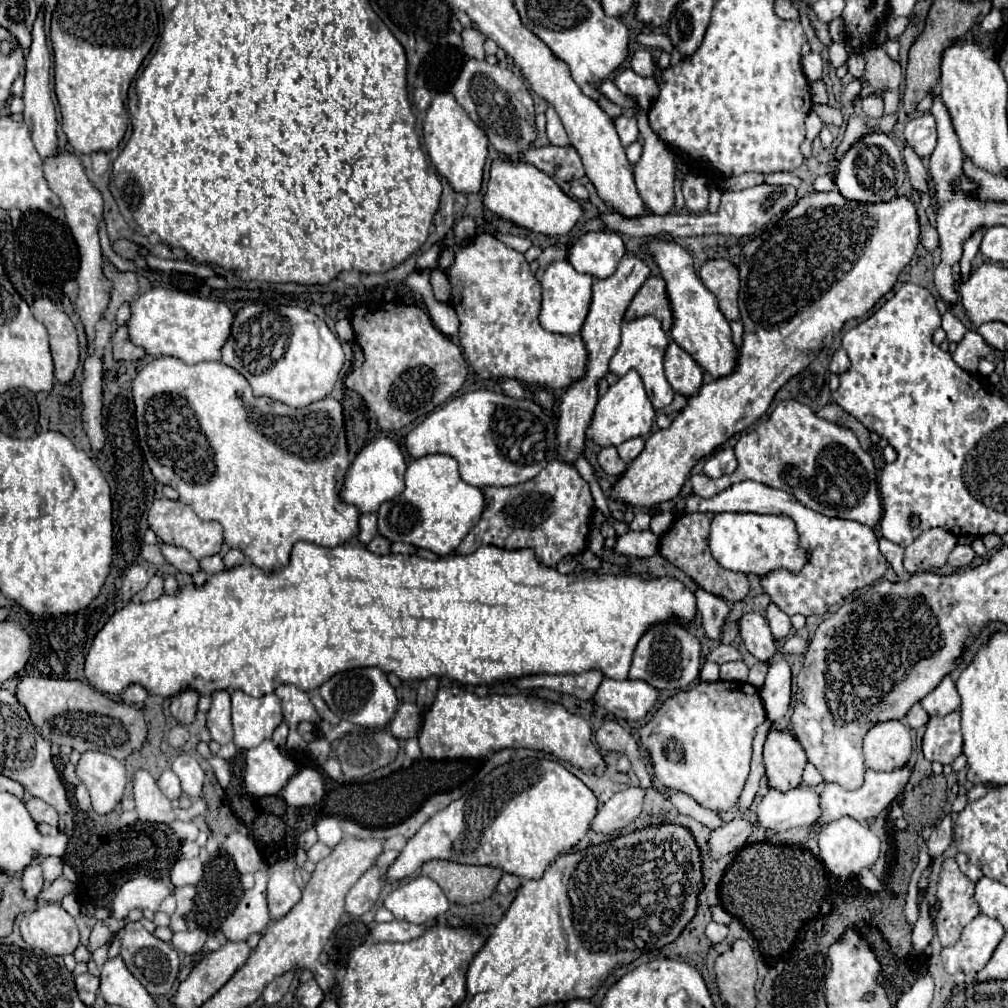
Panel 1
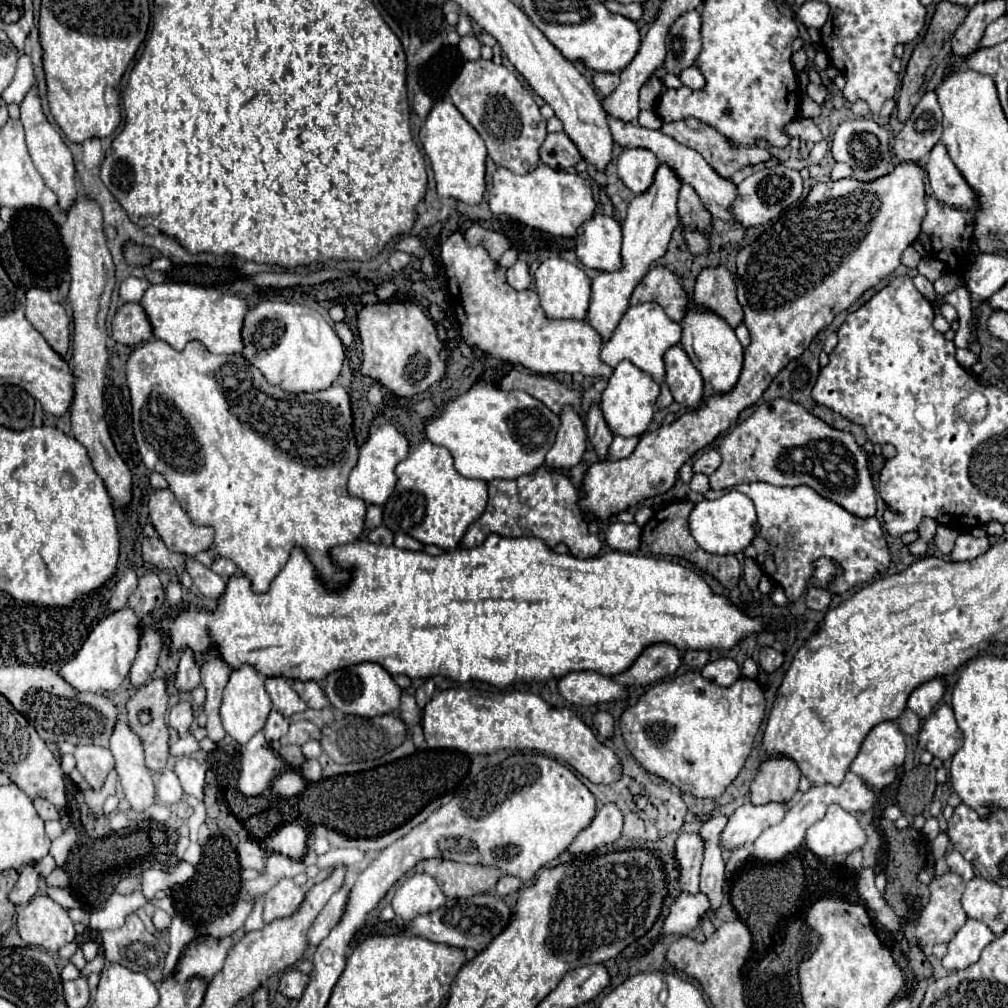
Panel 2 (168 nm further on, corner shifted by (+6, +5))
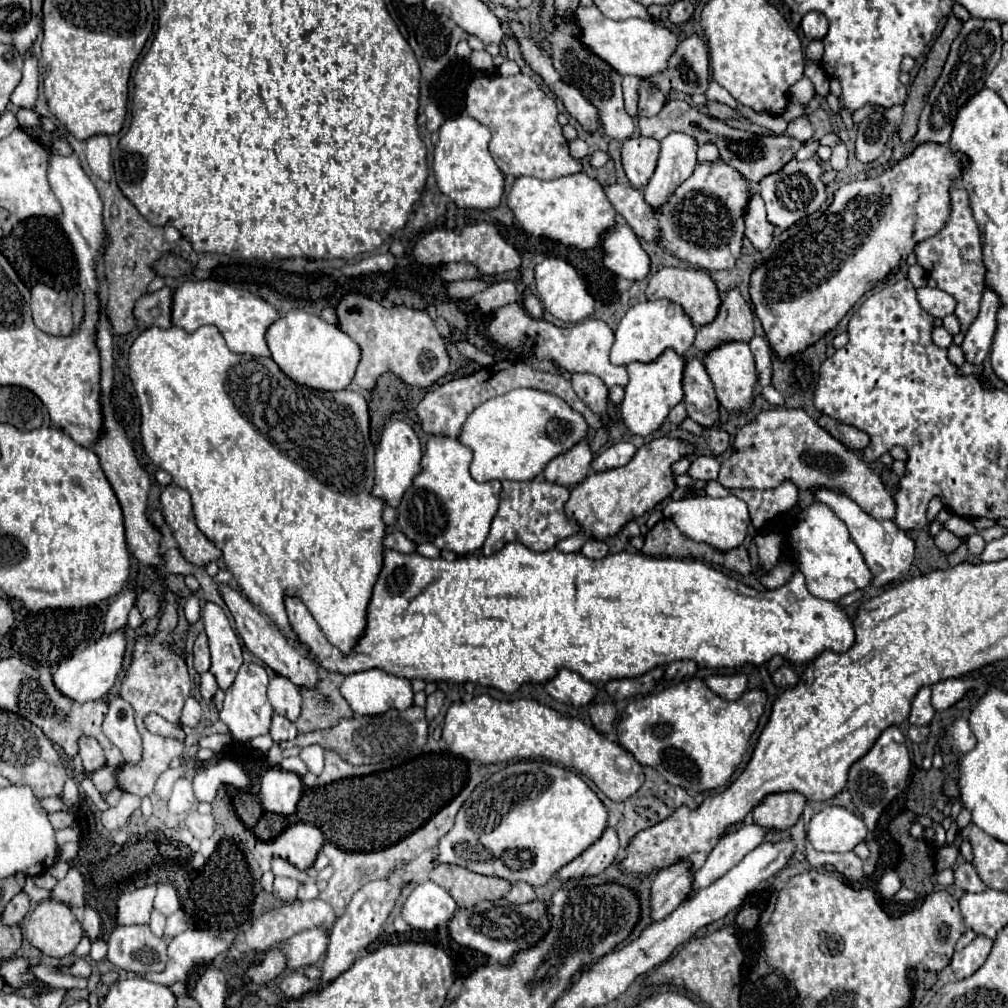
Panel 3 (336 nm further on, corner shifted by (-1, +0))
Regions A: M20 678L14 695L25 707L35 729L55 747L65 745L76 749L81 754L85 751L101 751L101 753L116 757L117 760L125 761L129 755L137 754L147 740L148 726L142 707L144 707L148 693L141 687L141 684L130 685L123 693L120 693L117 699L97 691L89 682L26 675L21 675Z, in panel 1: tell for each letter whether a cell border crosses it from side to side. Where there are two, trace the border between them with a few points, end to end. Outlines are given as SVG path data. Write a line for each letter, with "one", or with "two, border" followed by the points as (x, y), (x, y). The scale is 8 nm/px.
A: two, border (118, 698), (124, 703), (131, 703), (141, 707)

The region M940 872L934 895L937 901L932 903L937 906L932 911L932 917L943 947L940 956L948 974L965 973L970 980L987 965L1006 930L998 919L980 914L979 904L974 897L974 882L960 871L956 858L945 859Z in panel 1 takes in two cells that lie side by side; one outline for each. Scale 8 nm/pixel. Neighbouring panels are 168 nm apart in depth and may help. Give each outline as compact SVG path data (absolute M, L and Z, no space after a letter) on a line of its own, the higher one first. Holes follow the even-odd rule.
M956 858L945 859L940 872L934 895L937 901L935 900L932 903L932 905L937 906L937 909L932 911L932 917L941 946L947 947L958 941L963 928L977 915L980 915L980 909L974 897L974 882L960 871Z
M977 915L954 943L940 952L948 974L965 973L968 980L974 978L991 959L995 948L1003 940L1006 930L998 919Z

